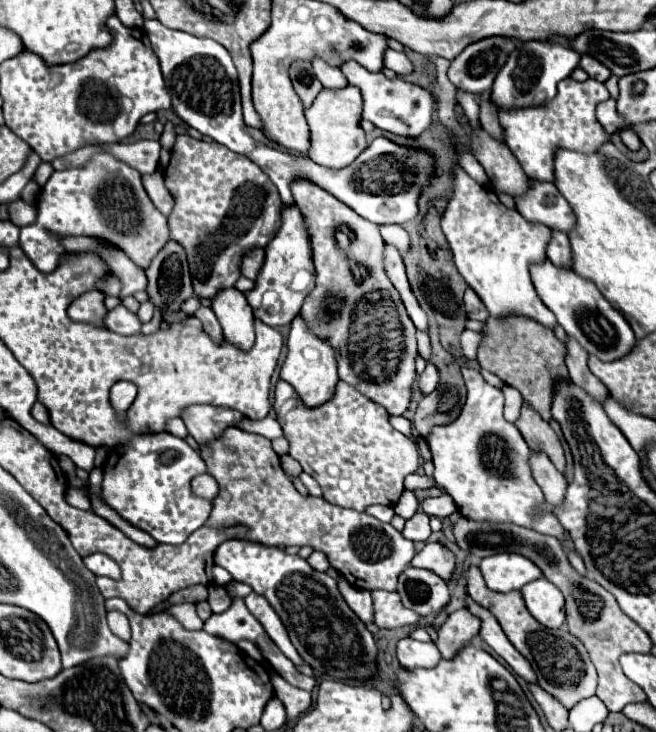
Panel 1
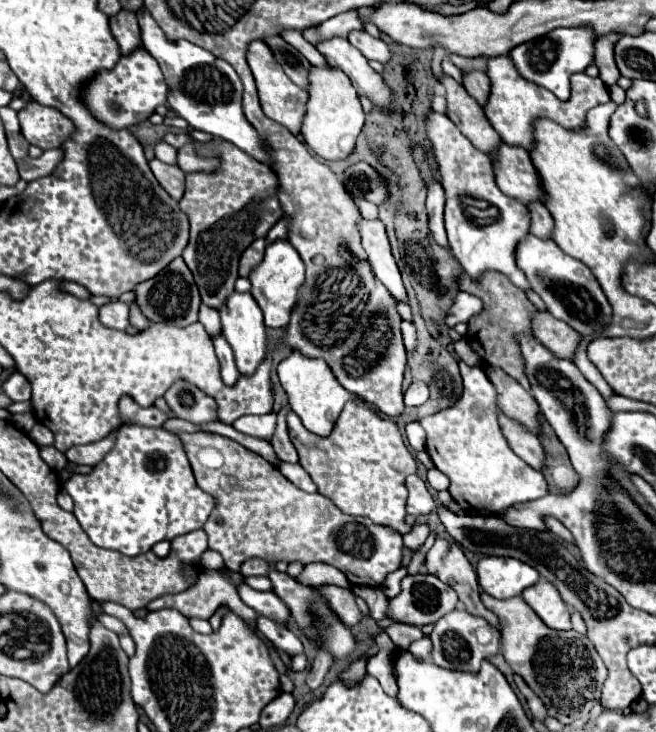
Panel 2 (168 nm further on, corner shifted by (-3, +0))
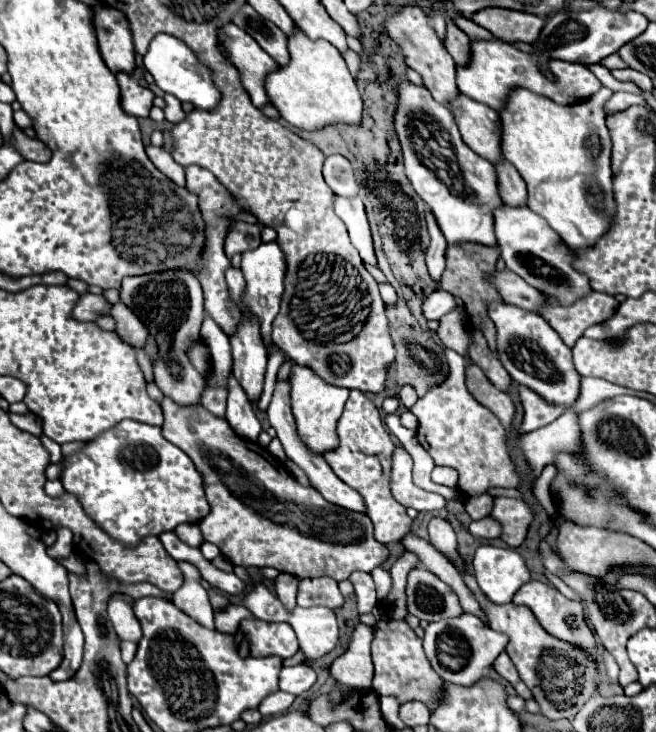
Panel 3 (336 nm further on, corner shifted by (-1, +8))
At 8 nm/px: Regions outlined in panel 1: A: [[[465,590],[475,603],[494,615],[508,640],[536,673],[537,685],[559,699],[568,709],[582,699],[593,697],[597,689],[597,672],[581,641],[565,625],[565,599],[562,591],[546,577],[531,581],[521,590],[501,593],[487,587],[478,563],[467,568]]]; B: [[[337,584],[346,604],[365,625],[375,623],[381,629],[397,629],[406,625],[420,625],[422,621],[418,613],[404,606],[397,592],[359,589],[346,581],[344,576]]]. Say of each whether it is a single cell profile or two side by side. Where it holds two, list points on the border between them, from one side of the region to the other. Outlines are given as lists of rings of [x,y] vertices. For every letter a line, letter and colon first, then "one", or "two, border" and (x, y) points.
A: two, border (521, 590), (521, 597), (525, 607), (539, 622), (549, 628), (557, 628), (564, 625)
B: two, border (371, 592), (373, 607), (374, 622)

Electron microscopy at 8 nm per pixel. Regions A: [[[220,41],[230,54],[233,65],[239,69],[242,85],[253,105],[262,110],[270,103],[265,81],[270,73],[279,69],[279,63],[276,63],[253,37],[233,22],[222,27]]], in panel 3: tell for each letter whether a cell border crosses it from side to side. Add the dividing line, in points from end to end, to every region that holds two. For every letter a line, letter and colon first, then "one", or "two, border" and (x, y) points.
A: one

